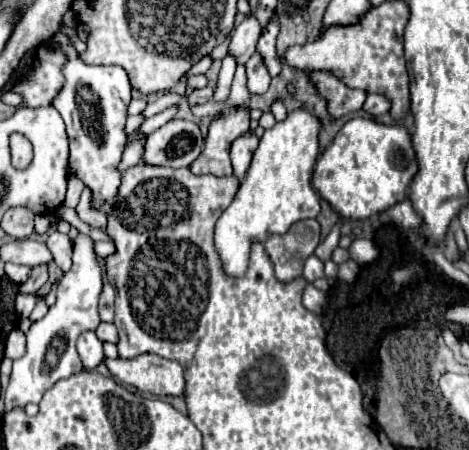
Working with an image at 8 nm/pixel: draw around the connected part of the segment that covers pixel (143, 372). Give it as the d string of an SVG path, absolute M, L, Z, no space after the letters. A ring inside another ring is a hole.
M142 354L132 360L106 358L104 364L112 372L112 376L128 386L138 388L140 392L150 392L152 396L184 396L184 370L174 360L166 360L154 354Z

